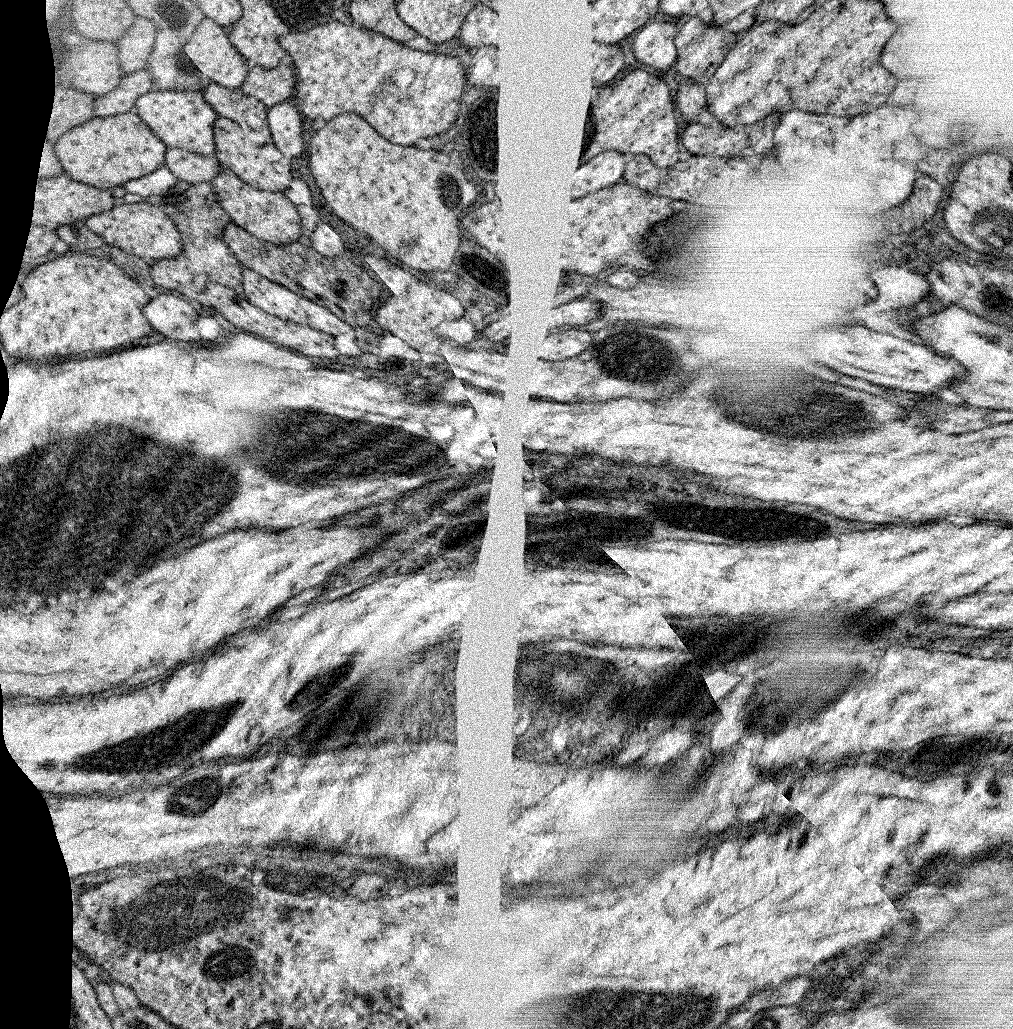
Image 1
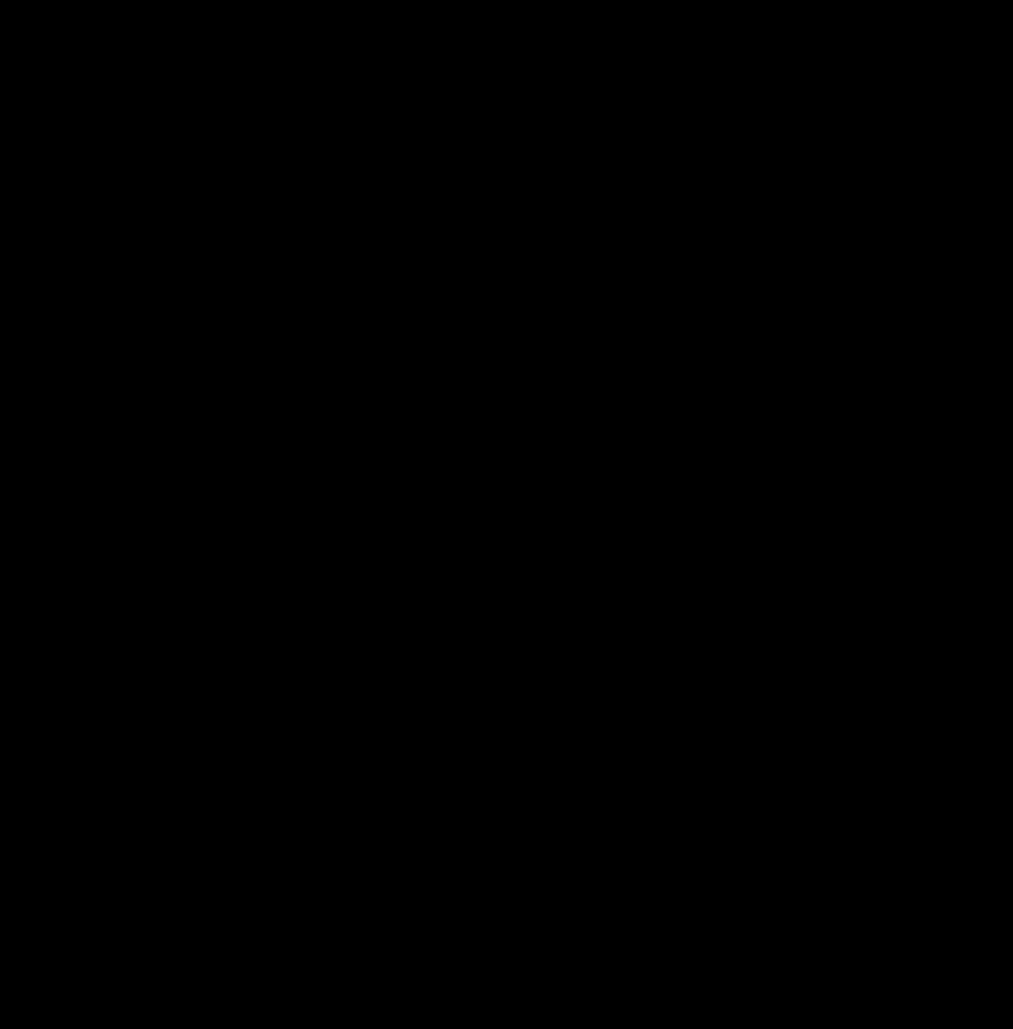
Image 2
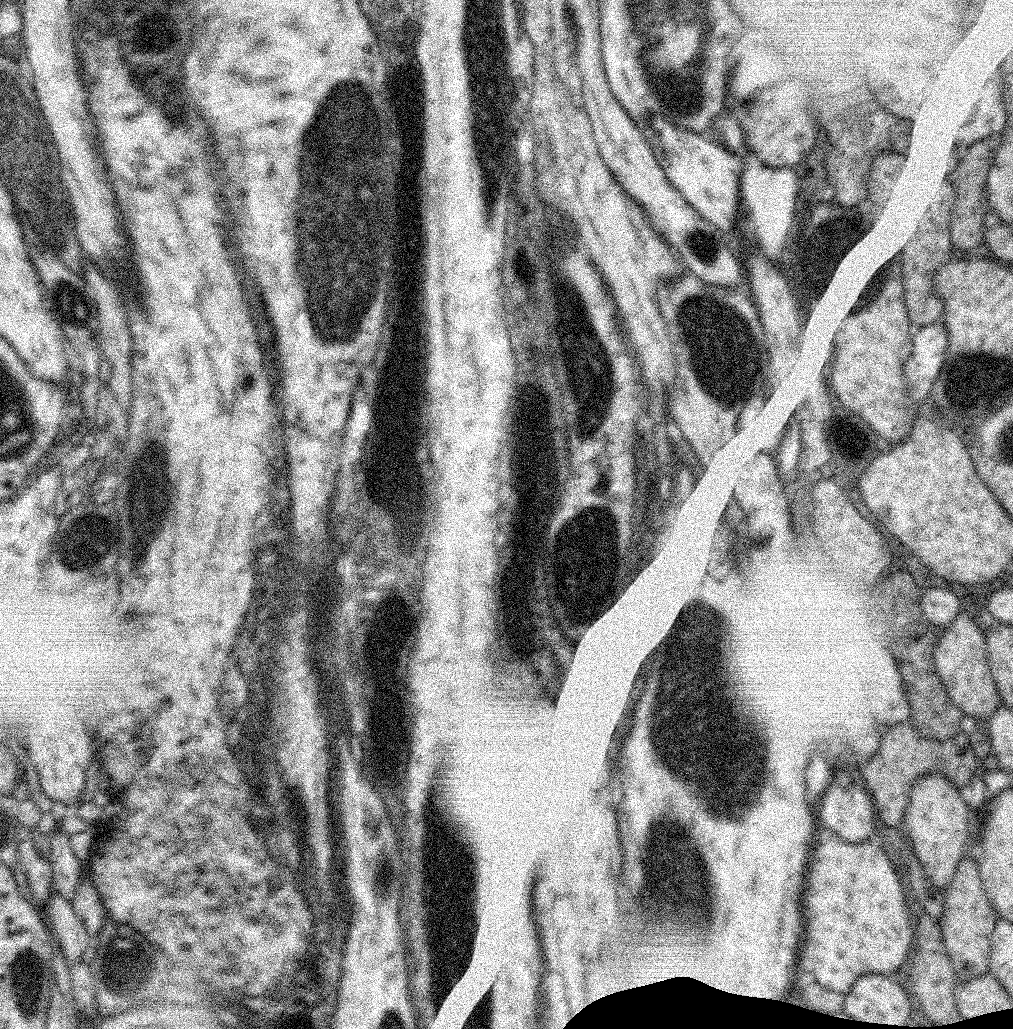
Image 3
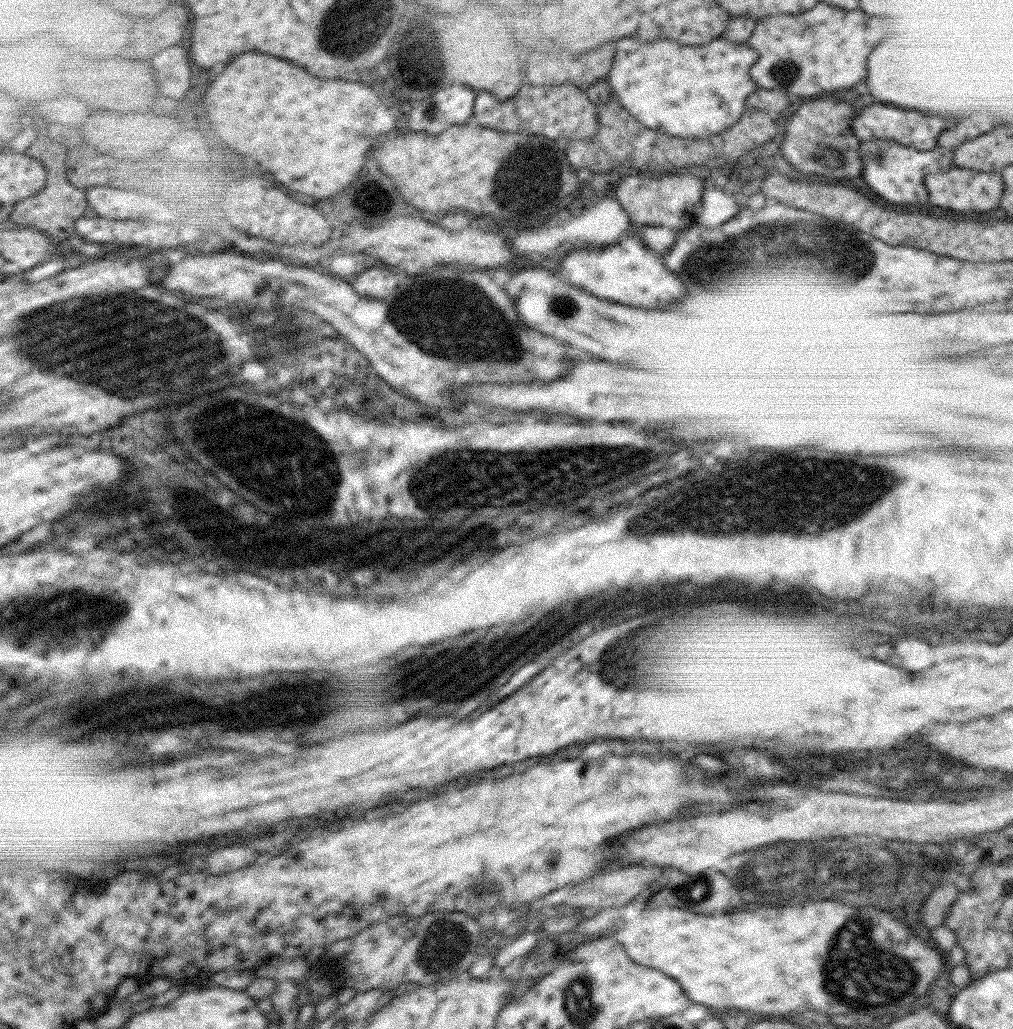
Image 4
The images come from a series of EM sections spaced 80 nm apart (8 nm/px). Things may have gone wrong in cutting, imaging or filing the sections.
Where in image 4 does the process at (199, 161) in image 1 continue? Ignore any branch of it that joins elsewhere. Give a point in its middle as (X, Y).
(69, 111)

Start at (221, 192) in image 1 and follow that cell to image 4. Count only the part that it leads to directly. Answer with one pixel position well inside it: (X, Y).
(132, 137)

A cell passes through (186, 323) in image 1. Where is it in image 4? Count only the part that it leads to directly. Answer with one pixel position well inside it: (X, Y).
(24, 247)

